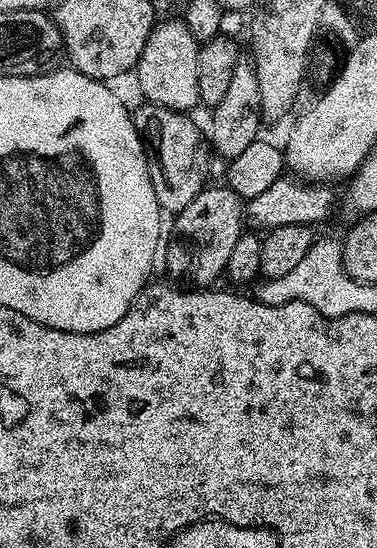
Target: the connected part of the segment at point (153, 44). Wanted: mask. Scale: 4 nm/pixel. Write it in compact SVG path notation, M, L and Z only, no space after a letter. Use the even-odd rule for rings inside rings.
M182 21L176 23L157 22L153 27L150 37L140 54L140 62L134 68L134 76L140 82L140 91L147 102L156 103L159 107L165 107L171 111L181 113L191 112L192 106L200 103L200 90L198 89L198 57L200 56L201 44L196 42L194 33Z

